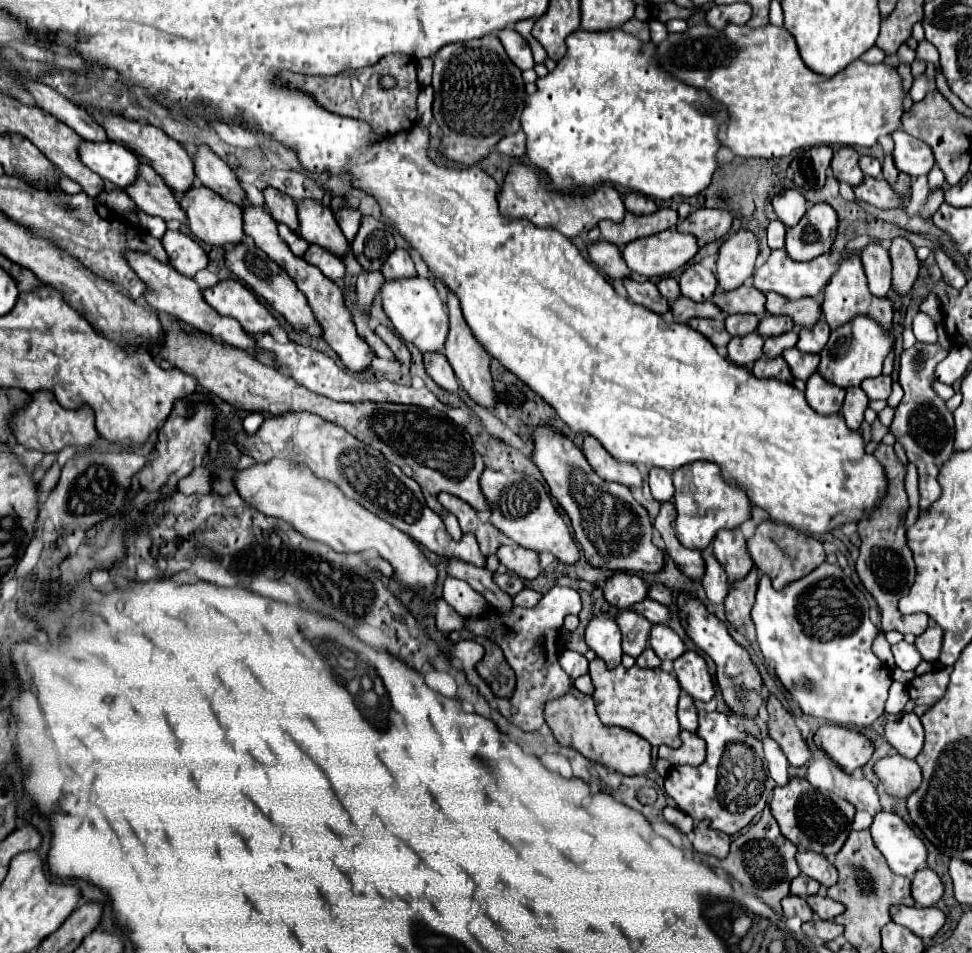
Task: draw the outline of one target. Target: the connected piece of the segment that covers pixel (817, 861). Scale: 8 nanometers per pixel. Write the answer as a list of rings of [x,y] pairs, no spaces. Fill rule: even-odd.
[[[799,851],[797,853],[797,865],[799,865],[801,873],[805,873],[807,877],[819,881],[825,887],[831,887],[831,885],[837,883],[835,865],[823,855],[817,855],[813,851]]]

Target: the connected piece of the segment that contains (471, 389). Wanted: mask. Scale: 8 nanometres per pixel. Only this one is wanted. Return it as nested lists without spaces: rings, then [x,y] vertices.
[[[451,293],[449,295],[449,301],[447,301],[447,307],[449,307],[449,335],[447,335],[447,343],[445,343],[445,357],[447,361],[451,363],[457,379],[459,379],[459,385],[467,391],[467,395],[477,403],[481,405],[483,409],[487,411],[493,411],[495,405],[497,405],[497,393],[495,393],[495,387],[493,387],[493,377],[491,377],[491,371],[489,371],[489,363],[491,363],[491,357],[487,351],[481,349],[481,345],[473,339],[473,333],[471,329],[467,327],[463,315],[461,315],[461,309],[459,309],[459,299]]]

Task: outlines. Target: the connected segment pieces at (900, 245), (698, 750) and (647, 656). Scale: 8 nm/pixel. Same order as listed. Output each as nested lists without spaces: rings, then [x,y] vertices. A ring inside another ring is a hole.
[[[895,237],[889,249],[889,257],[891,257],[891,265],[893,265],[893,279],[891,279],[891,287],[897,295],[907,295],[911,291],[911,287],[917,281],[917,273],[919,273],[919,259],[915,255],[913,245],[905,239],[905,237]]]
[[[681,731],[681,741],[683,745],[679,749],[671,747],[659,747],[659,757],[669,761],[671,765],[701,765],[705,761],[705,745],[703,739],[697,737],[695,733]]]
[[[647,647],[647,649],[637,657],[637,665],[639,665],[639,667],[651,667],[651,669],[655,669],[655,667],[661,665],[661,659],[655,655],[655,651],[653,651],[651,647]]]

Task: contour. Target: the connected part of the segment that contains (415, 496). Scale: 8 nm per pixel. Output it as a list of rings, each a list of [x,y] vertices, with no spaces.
[[[283,413],[277,417],[267,417],[253,435],[239,431],[235,441],[243,455],[249,455],[259,463],[265,463],[273,457],[287,457],[289,461],[307,465],[317,477],[335,483],[349,499],[383,517],[417,543],[425,545],[429,551],[445,557],[459,557],[461,561],[467,561],[475,567],[485,567],[485,557],[479,553],[475,537],[463,535],[461,541],[453,541],[445,531],[441,517],[425,505],[421,487],[397,465],[387,461],[383,453],[355,439],[339,425],[327,423],[313,413]]]

